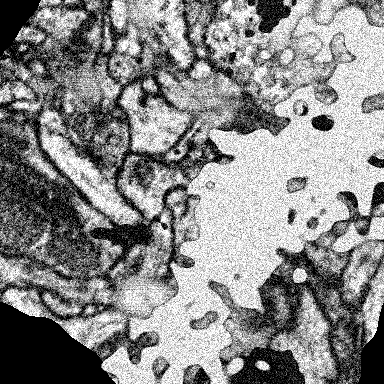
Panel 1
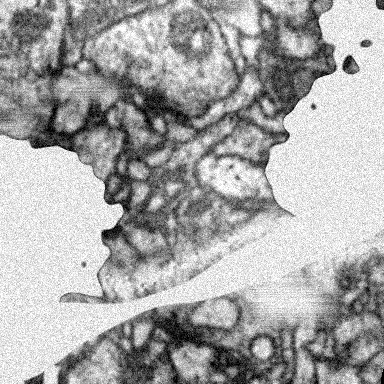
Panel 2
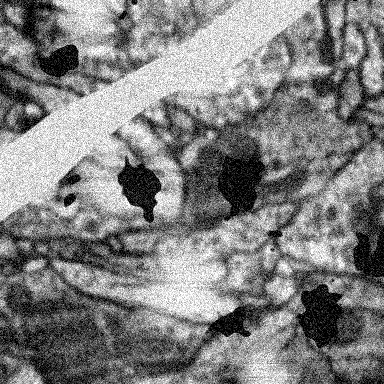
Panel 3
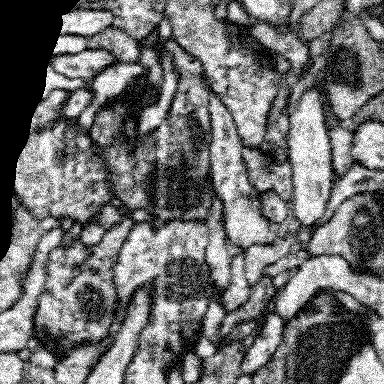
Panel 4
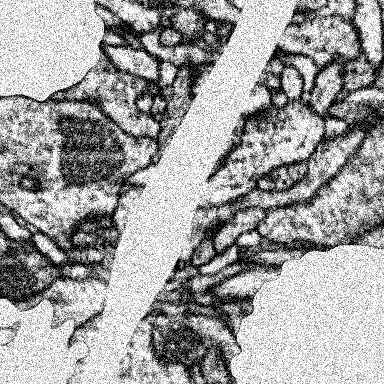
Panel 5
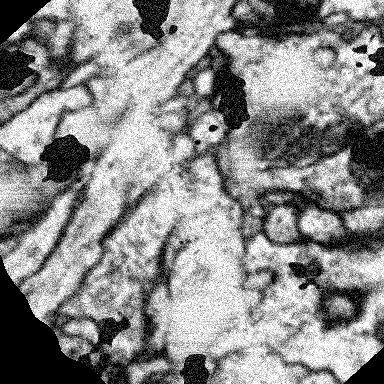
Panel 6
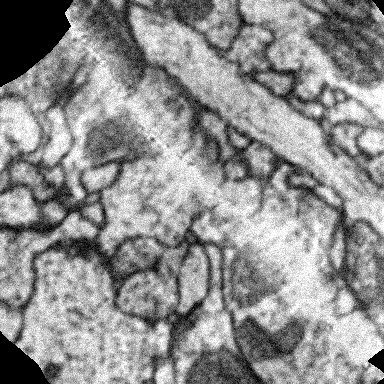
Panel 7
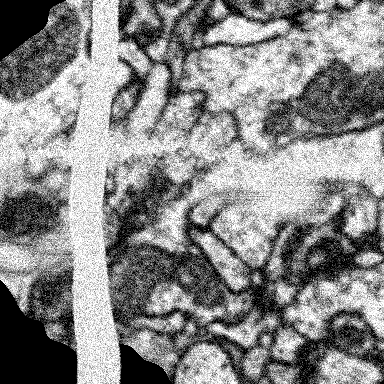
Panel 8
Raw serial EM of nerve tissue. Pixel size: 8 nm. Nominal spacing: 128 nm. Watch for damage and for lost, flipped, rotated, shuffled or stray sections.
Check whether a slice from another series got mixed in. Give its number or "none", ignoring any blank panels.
2

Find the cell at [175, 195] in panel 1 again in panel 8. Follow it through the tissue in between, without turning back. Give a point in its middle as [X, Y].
[183, 111]

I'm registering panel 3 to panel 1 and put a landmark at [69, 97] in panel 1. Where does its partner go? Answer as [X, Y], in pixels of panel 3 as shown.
[61, 236]

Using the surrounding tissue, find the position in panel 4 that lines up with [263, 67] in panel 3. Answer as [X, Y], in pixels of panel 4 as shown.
[77, 133]

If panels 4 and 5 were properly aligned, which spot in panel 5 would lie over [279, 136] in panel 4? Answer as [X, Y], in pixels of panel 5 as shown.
[273, 254]

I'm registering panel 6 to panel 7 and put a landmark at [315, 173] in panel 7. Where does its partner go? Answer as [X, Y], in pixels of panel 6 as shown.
[187, 60]

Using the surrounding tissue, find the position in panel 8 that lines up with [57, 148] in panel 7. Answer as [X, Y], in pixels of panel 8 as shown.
[219, 336]

